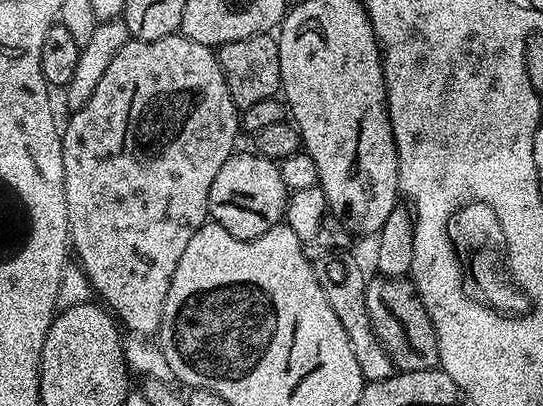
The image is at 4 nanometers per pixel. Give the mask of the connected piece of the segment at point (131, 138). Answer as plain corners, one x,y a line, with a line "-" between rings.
174,34
167,38
159,38
158,40
130,39
129,43
123,46
123,50
119,50
119,54
115,54
115,58
111,61
111,66
107,66
107,74
103,74
103,78
99,78
99,86
95,86
95,94
91,94
91,98
87,98
85,105
76,109
72,115
73,117
70,118
69,125
64,125
61,133
63,174
65,175
65,193
67,194
67,222
69,223
69,243
71,245
72,255
75,257
75,260
77,256
78,261
76,260
76,263
79,265
81,271
85,273
85,277
89,279
90,289
92,289
96,295
98,292
98,294
102,296
100,299
112,309
116,319
123,324
125,322
126,325
124,324
124,327
126,329
129,327
128,331
130,333
146,338
152,337
154,334
160,333
161,330
163,304
167,302
167,290
171,290
171,278
175,274
175,266
179,266
179,258
183,258
183,250
187,250
187,242
191,242
193,235
210,219
209,195
211,194
211,182
215,182
215,174
219,174
219,170
223,167
223,162
227,162
227,158
234,155
235,149
238,147
238,145
236,146
237,132
239,133
239,109
237,103
231,98
231,90
227,86
227,78
223,74
223,70
217,61
216,51
207,46
203,46
199,42
191,42
191,38
180,34

